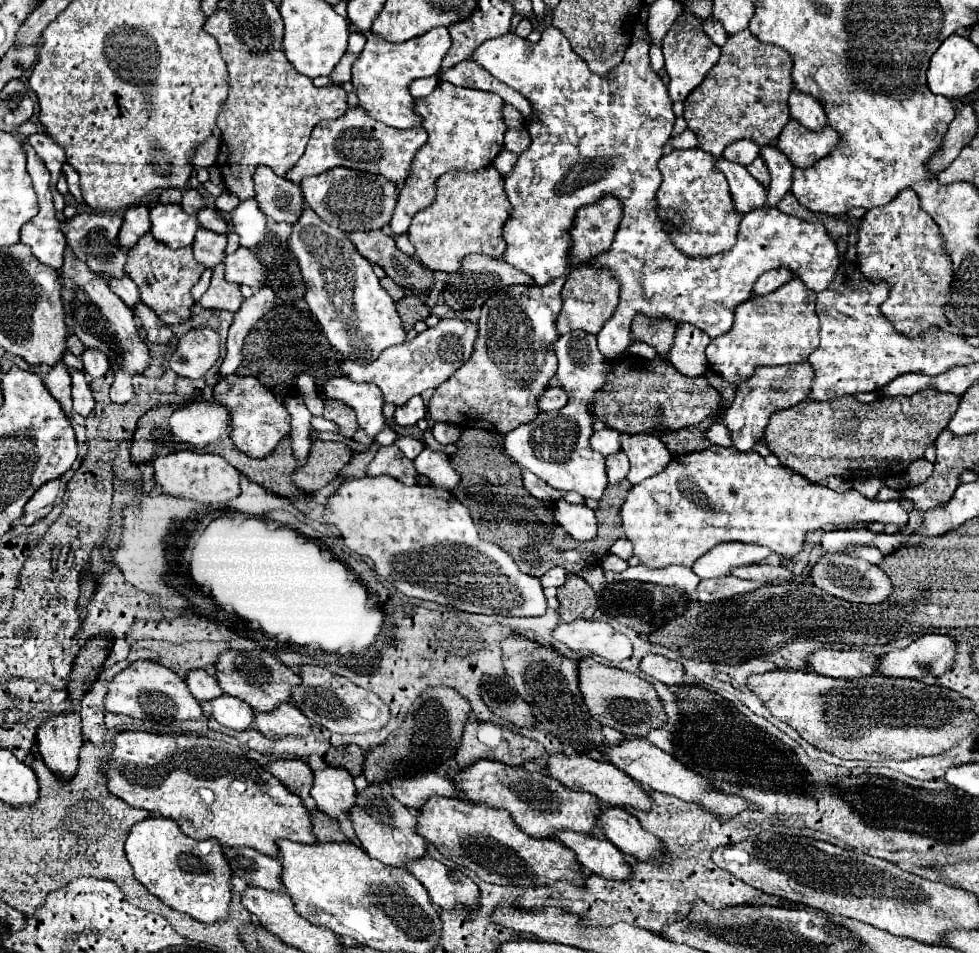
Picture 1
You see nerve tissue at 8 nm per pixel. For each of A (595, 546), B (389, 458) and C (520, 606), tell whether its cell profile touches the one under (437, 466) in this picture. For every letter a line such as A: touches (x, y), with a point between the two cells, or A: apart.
A: touches (456, 472)
B: touches (415, 468)
C: touches (441, 487)

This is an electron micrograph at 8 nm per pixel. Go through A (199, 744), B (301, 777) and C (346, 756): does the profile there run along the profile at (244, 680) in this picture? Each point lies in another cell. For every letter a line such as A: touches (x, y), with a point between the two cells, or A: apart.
A: apart
B: apart
C: apart

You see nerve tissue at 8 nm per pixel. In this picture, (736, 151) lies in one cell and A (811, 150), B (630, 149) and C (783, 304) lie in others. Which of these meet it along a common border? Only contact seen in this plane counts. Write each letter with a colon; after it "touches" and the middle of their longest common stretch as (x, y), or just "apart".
A: apart
B: apart
C: apart

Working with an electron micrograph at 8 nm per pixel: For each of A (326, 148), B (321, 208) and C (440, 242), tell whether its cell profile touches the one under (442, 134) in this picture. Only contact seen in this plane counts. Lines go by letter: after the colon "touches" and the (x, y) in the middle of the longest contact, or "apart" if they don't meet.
A: touches (416, 153)
B: touches (394, 205)
C: touches (435, 188)

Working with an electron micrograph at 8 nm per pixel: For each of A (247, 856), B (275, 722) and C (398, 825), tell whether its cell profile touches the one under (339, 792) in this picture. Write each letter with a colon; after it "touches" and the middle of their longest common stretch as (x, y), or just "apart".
A: apart
B: apart
C: touches (353, 804)

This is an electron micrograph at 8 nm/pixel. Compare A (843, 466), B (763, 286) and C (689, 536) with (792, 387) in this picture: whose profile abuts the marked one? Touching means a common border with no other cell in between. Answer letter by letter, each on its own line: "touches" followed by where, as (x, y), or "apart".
A: touches (777, 410)
B: apart
C: touches (741, 450)

